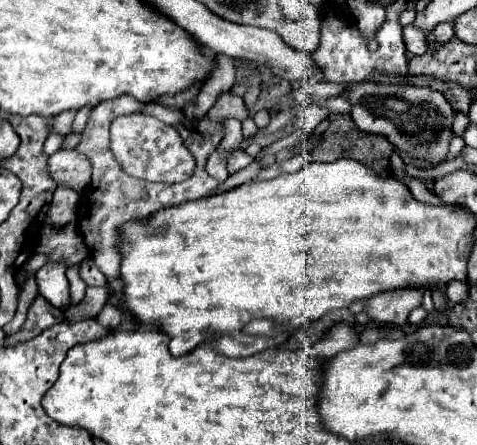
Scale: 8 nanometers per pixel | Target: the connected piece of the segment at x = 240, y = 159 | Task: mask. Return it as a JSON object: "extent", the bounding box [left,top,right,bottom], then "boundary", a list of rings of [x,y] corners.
{"extent":[227,151,253,173],"boundary":[[[235,151],[235,153],[229,157],[227,169],[229,169],[229,173],[235,173],[235,171],[239,171],[239,169],[247,167],[251,161],[253,161],[253,157],[251,157],[251,155],[247,155],[245,151]]]}

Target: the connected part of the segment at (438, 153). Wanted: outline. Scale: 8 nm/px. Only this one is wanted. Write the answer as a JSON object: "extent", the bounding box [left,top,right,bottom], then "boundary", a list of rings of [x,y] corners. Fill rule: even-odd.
{"extent":[343,81,453,163],"boundary":[[[361,81],[357,85],[349,85],[343,95],[353,105],[351,117],[355,125],[365,133],[385,135],[397,149],[423,163],[439,163],[445,159],[451,141],[453,107],[439,91],[431,87],[415,87],[409,83]],[[399,101],[407,101],[409,111],[399,111]]]}

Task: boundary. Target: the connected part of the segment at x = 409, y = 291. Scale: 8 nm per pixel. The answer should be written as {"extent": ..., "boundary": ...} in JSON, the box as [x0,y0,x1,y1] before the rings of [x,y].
{"extent":[367,287,425,325],"boundary":[[[403,287],[395,291],[383,291],[367,301],[367,313],[379,323],[405,325],[409,313],[421,305],[425,289]]]}

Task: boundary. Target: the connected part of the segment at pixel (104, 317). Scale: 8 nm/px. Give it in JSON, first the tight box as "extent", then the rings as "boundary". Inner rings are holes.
{"extent":[96,302,122,329],"boundary":[[[108,302],[96,318],[97,320],[99,318],[99,323],[101,323],[103,327],[107,329],[116,329],[121,323],[122,313],[116,306]]]}

